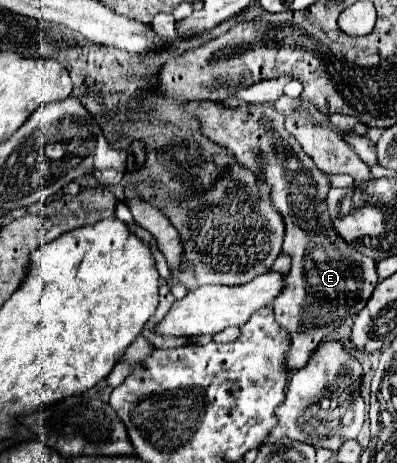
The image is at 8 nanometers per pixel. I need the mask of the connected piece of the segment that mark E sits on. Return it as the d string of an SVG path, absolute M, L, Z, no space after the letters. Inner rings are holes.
M210 100L190 102L184 106L184 110L188 110L198 120L200 130L206 138L232 150L236 160L240 160L248 168L256 168L258 176L262 176L262 180L272 184L274 206L278 208L278 212L282 212L282 218L286 224L286 238L284 238L282 252L292 256L292 268L286 276L286 282L288 282L286 292L282 292L282 296L278 296L278 300L274 300L272 310L274 310L276 322L288 332L288 338L290 338L290 348L286 352L286 362L284 362L286 368L292 368L292 364L306 364L312 350L332 330L336 330L340 324L344 324L350 316L354 318L370 300L370 296L378 284L374 260L370 260L368 256L362 256L356 248L350 248L330 228L330 218L328 218L326 202L324 202L326 192L330 190L330 184L328 184L324 172L318 172L318 168L314 168L314 162L302 152L302 148L294 140L294 136L290 136L284 130L282 114L278 114L278 112L274 112L274 108L266 108L266 106L248 106L248 108L246 106L224 106L224 104L210 102ZM256 150L262 152L262 166L256 166Z

